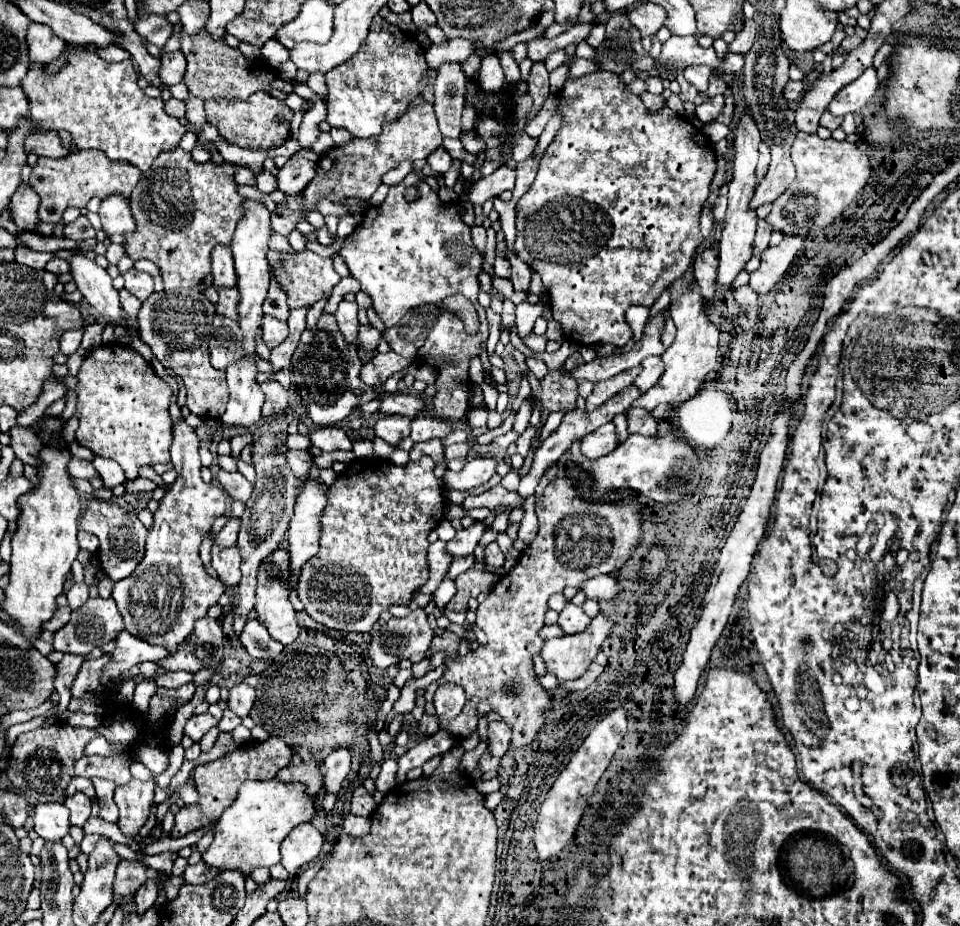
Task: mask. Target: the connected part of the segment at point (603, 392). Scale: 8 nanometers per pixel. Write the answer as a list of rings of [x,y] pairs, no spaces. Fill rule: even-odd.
[[[634,367],[634,369],[622,371],[620,375],[614,375],[612,379],[606,379],[606,381],[596,383],[592,395],[586,399],[586,409],[592,411],[592,409],[600,407],[602,403],[606,403],[606,401],[608,401],[610,397],[614,397],[618,391],[622,391],[624,387],[628,387],[630,383],[634,383],[634,379],[636,379],[638,373],[640,373],[640,367]]]

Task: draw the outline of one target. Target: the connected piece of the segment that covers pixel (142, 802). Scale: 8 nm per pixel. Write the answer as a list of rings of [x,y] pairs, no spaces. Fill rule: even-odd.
[[[132,779],[128,787],[116,787],[114,801],[120,809],[118,827],[124,837],[134,841],[140,835],[140,829],[146,825],[150,807],[154,801],[154,785],[156,781],[150,779],[146,783]]]

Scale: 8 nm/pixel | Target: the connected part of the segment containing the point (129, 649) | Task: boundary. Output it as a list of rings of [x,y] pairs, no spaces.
[[[122,631],[118,635],[118,647],[112,653],[112,661],[102,671],[102,685],[112,685],[118,681],[122,671],[128,671],[136,663],[144,661],[160,661],[166,659],[170,653],[164,645],[152,645],[144,643],[142,639],[130,635],[128,631]]]

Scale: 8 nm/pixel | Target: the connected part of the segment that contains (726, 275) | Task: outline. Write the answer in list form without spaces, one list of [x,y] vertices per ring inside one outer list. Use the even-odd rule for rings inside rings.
[[[744,115],[740,119],[740,125],[736,129],[736,139],[734,139],[734,175],[728,185],[728,211],[722,221],[722,237],[718,243],[718,253],[720,253],[720,265],[718,265],[718,291],[720,295],[726,293],[726,289],[732,287],[736,275],[744,269],[744,265],[752,257],[752,241],[756,233],[756,221],[758,215],[754,209],[750,209],[750,201],[754,197],[754,187],[756,187],[756,163],[758,163],[758,145],[760,145],[760,133],[758,127],[752,119],[752,115]]]

